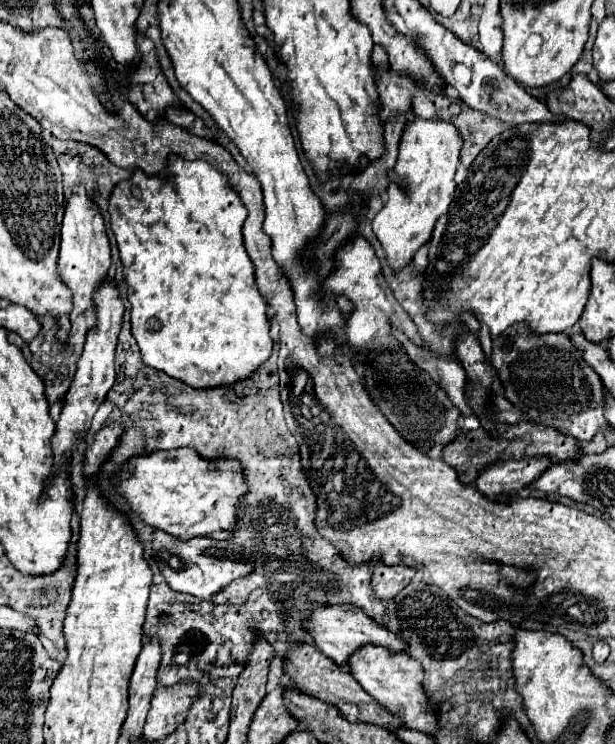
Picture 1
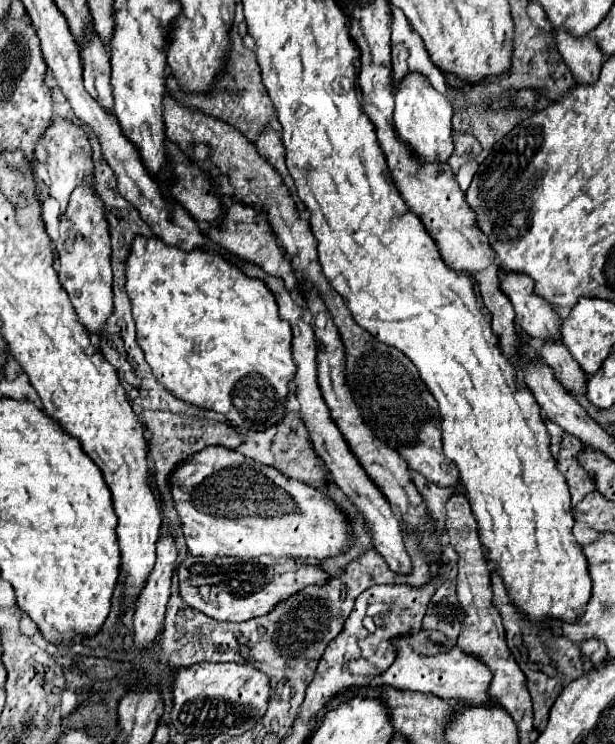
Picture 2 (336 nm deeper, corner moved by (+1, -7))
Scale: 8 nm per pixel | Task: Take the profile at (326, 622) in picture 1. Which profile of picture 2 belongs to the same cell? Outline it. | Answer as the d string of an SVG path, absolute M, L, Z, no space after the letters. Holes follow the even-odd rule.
M419 631L415 635L395 639L395 645L399 649L399 655L395 663L379 677L381 685L405 691L431 693L437 695L439 699L447 699L469 707L495 705L495 699L489 695L489 683L491 683L489 667L477 657L467 655L459 645L451 643L445 635L441 635L441 641L435 641L433 631Z

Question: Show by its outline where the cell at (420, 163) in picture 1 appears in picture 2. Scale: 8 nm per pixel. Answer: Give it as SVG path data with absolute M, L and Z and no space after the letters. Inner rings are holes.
M417 71L407 73L395 91L395 111L393 111L393 121L395 121L395 131L403 143L409 145L409 149L425 163L429 161L441 161L445 163L449 155L453 153L453 129L451 129L451 117L453 117L453 107L449 99L433 89L429 79Z

